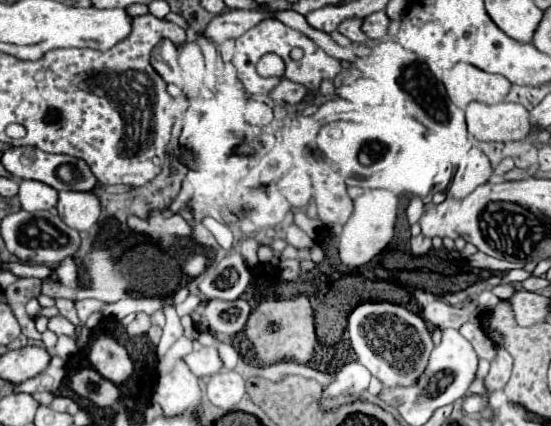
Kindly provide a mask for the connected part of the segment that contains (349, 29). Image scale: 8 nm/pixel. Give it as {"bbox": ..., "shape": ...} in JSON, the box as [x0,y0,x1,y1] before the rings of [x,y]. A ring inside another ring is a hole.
{"bbox":[338,18,368,44],"shape":[[[362,18],[344,20],[344,22],[340,22],[338,32],[344,34],[346,38],[350,38],[350,40],[356,42],[356,44],[364,44],[364,42],[368,42],[368,36],[362,32],[362,22],[364,22]]]}

